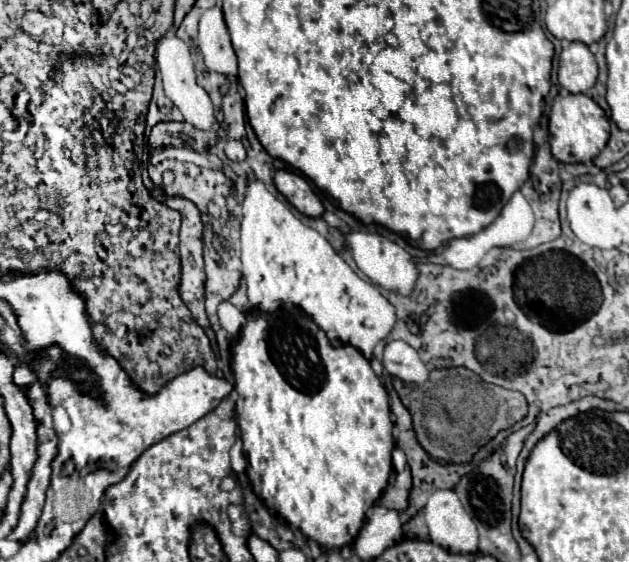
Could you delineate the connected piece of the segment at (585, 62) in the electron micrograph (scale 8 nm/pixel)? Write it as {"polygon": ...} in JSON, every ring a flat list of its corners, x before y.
{"polygon":[[570,42,562,50,558,62,560,86,566,88,570,94,584,94,594,86,596,76,598,66,592,52,580,42]]}

